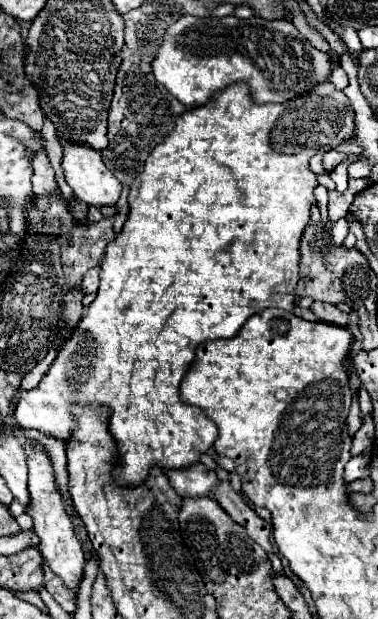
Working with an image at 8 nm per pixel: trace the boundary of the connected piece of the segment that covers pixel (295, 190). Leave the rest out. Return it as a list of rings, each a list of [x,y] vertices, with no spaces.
[[[324,81],[314,87],[314,91],[306,93],[304,97],[292,99],[288,103],[278,103],[278,105],[254,105],[248,95],[246,83],[236,83],[226,87],[222,93],[214,97],[214,101],[208,101],[202,107],[194,107],[188,113],[182,113],[176,121],[174,131],[150,153],[146,159],[146,165],[142,173],[134,179],[130,195],[128,195],[128,205],[130,213],[128,219],[120,231],[120,235],[106,247],[104,261],[100,265],[100,289],[96,293],[96,299],[92,305],[86,309],[82,321],[74,327],[66,343],[58,349],[58,357],[50,365],[48,373],[42,377],[38,387],[32,391],[26,391],[18,403],[16,403],[16,419],[22,427],[26,429],[36,429],[38,433],[46,437],[54,437],[62,445],[68,445],[72,439],[74,431],[74,415],[70,411],[72,405],[94,405],[102,407],[108,411],[108,431],[114,437],[116,443],[116,467],[112,469],[112,477],[116,485],[142,485],[146,477],[150,475],[150,469],[154,465],[162,469],[186,469],[194,463],[200,461],[204,453],[214,445],[214,439],[218,439],[218,429],[216,425],[198,409],[188,403],[182,403],[180,399],[180,383],[184,375],[188,373],[188,367],[194,363],[196,349],[198,345],[214,339],[224,339],[224,337],[234,337],[238,329],[248,321],[250,315],[266,309],[266,307],[280,307],[286,311],[292,311],[296,297],[294,289],[298,283],[298,243],[302,237],[302,231],[306,223],[310,221],[310,205],[316,203],[312,191],[318,185],[314,179],[314,173],[308,167],[308,161],[312,155],[320,151],[328,151],[336,147],[344,139],[354,137],[354,111],[348,107],[350,101],[348,97],[334,89],[330,81]]]

